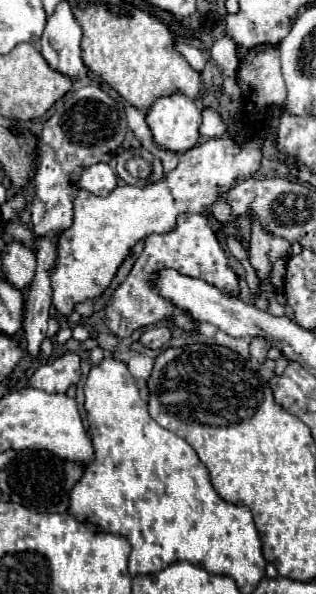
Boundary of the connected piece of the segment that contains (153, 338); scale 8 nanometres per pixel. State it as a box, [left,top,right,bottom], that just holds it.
[141,325,173,349]

